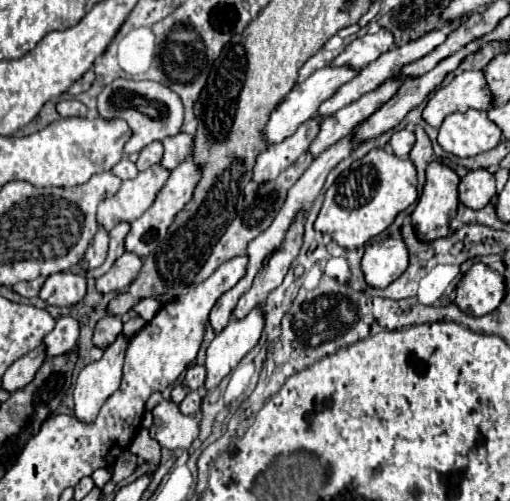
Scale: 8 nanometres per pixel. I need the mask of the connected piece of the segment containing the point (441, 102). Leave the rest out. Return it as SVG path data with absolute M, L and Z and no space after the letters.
M463 71L449 85L435 91L423 109L423 119L439 127L447 115L471 107L485 111L493 107L493 93L487 87L483 71Z

